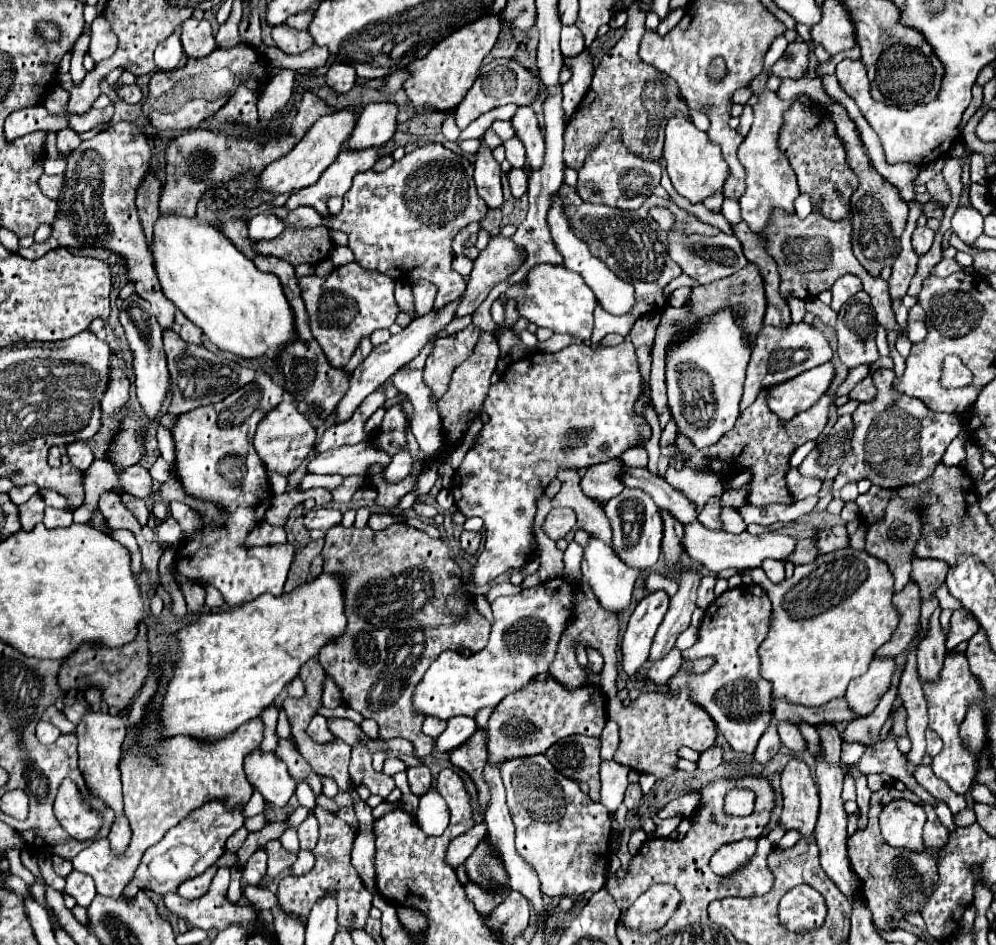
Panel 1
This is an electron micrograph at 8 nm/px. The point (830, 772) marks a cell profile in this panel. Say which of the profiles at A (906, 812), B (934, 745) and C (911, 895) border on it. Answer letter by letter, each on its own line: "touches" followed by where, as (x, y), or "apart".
A: apart
B: apart
C: touches (854, 869)

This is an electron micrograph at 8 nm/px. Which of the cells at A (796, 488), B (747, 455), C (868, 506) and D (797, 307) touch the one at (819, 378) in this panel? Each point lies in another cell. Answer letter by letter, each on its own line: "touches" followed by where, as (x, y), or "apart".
A: apart
B: touches (791, 418)
C: apart
D: apart

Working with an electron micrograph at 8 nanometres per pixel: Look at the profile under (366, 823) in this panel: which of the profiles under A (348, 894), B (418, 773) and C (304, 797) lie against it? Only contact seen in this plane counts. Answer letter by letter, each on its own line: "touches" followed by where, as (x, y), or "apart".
A: touches (354, 867)
B: apart
C: apart

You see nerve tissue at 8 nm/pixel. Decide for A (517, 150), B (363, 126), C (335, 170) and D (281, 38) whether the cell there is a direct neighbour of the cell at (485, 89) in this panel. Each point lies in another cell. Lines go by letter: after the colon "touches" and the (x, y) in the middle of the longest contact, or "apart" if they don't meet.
A: apart
B: apart
C: apart
D: apart

